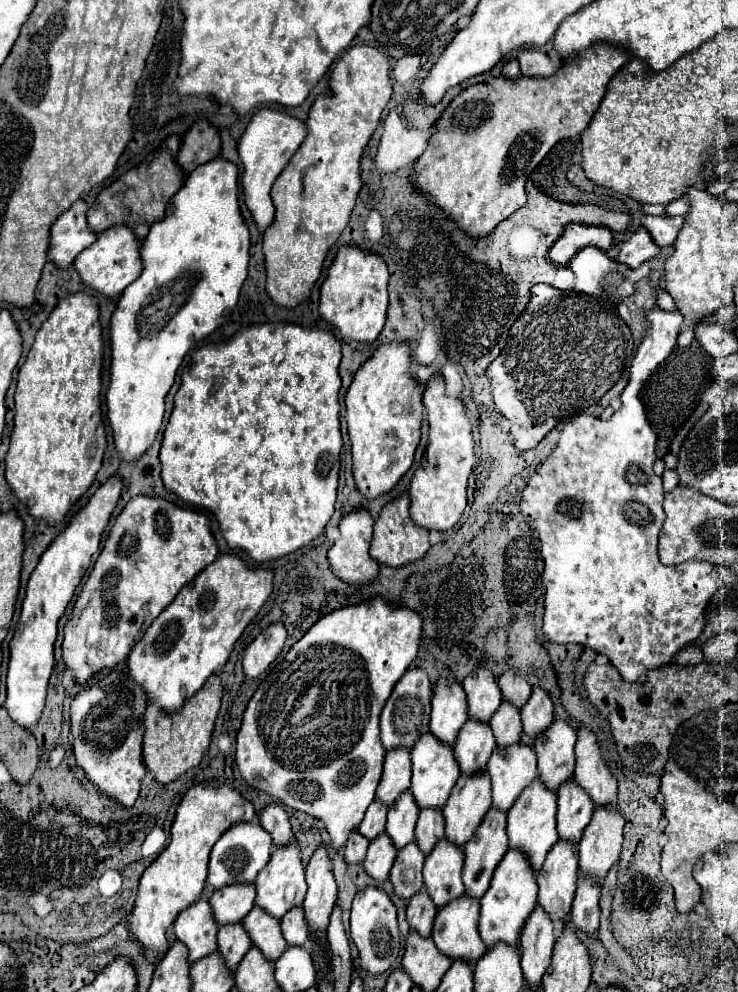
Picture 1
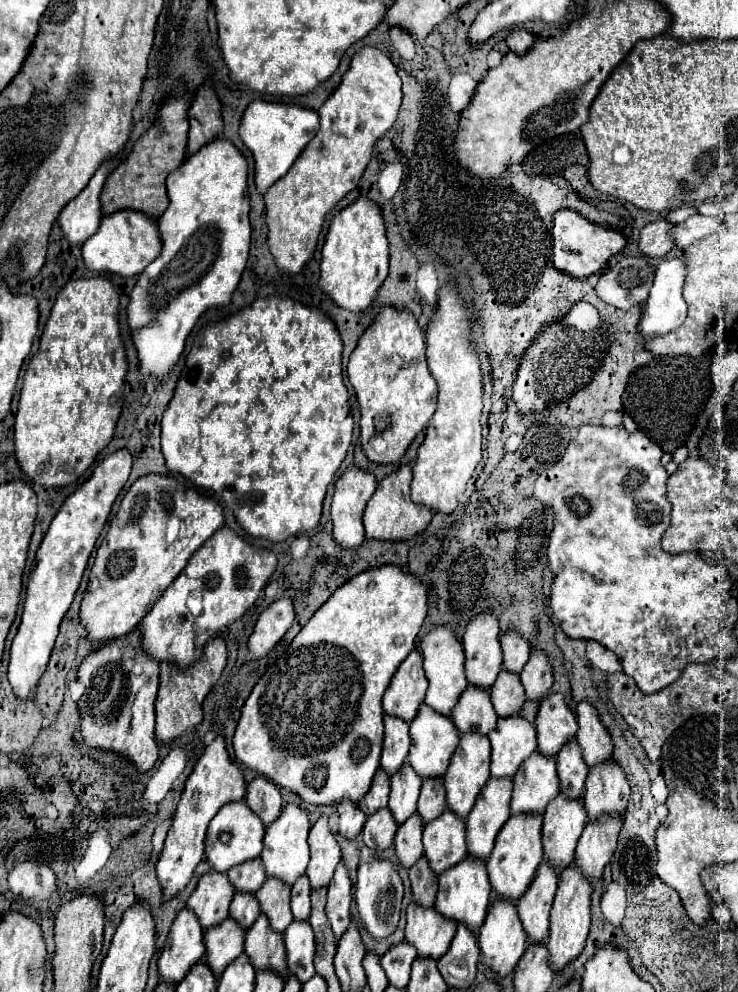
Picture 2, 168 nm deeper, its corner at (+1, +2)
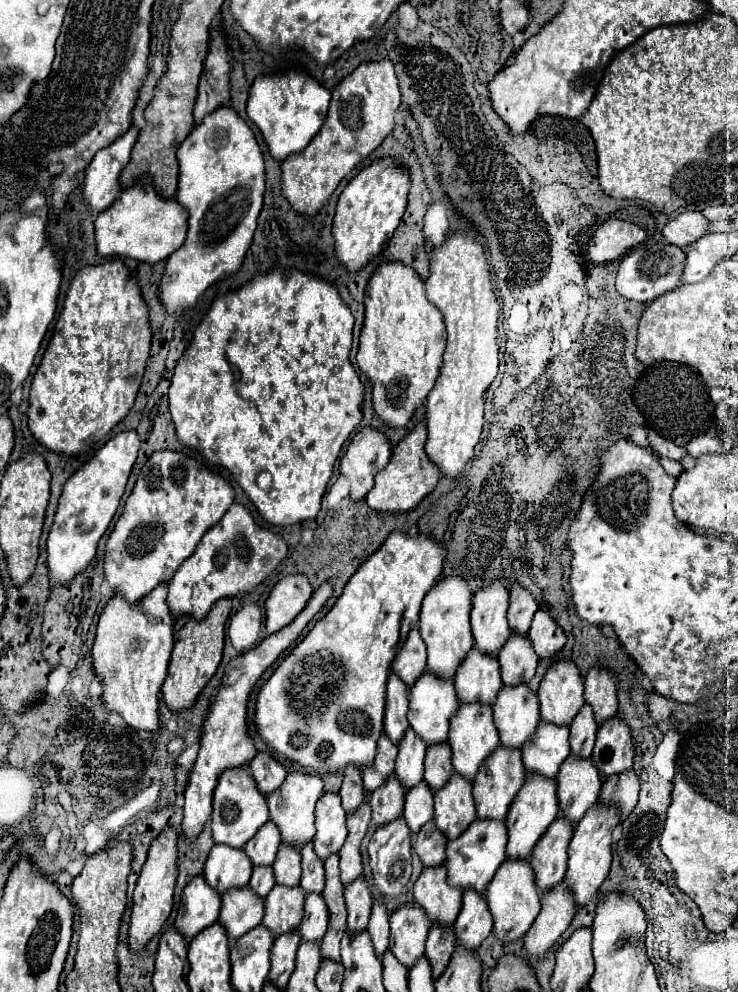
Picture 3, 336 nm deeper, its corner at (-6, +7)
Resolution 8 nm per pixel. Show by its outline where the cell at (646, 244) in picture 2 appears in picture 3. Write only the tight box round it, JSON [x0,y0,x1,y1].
[662,211,708,249]

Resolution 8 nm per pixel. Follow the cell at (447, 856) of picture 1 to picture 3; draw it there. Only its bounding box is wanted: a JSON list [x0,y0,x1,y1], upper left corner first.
[434,775,476,841]

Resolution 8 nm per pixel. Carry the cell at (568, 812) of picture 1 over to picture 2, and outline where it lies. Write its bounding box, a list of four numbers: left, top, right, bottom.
[557,738,589,798]

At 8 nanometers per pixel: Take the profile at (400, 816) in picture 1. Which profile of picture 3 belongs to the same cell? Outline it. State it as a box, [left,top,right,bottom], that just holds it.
[396,729,426,789]

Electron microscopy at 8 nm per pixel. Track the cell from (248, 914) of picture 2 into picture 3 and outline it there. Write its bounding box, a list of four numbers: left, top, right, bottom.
[248,867,274,897]

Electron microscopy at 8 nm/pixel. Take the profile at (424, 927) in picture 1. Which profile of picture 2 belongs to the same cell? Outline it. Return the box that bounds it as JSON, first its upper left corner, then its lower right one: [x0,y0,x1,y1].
[409,856,437,906]

